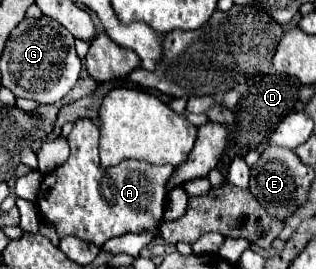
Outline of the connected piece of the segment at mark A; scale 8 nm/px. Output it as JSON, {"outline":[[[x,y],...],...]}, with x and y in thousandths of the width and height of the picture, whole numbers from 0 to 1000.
{"outline":[[[250,442],[237,450],[225,494],[218,494],[218,539],[225,576],[206,599],[206,613],[180,621],[168,643],[142,651],[130,680],[130,710],[117,732],[117,770],[149,829],[161,829],[187,881],[231,874],[244,888],[263,888],[275,903],[301,903],[320,918],[339,888],[396,874],[396,866],[491,866],[516,829],[522,792],[522,747],[528,747],[528,673],[541,665],[554,621],[547,613],[478,613],[434,591],[383,599],[364,621],[326,621],[313,599],[313,472],[288,442]]]}

